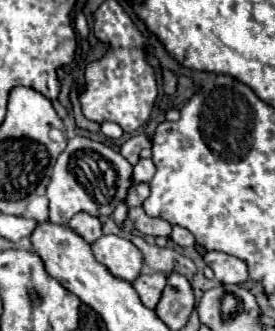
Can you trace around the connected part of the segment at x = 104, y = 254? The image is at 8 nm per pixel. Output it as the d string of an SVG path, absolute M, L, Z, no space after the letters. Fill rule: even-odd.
M103 234L91 244L93 256L109 268L117 278L133 282L143 266L141 250L127 238L115 234Z

